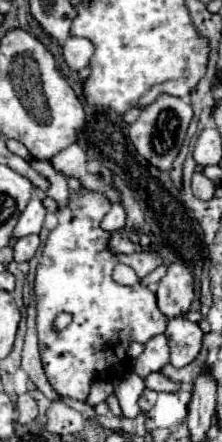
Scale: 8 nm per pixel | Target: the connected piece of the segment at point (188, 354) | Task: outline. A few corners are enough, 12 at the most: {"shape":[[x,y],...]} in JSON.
{"shape":[[184,316],[168,322],[170,364],[182,368],[202,348],[198,324]]}

